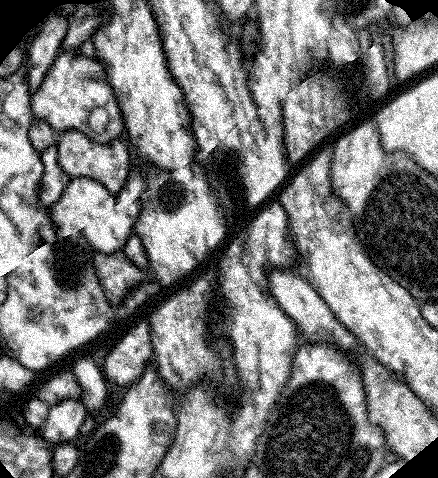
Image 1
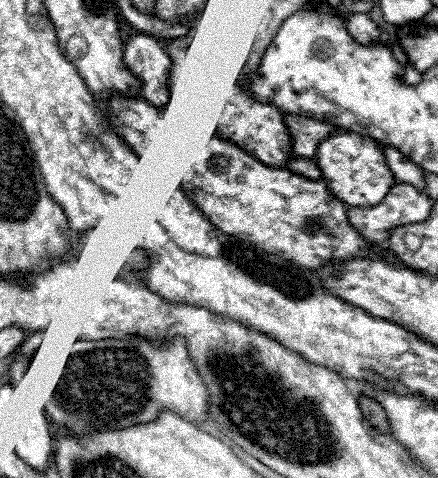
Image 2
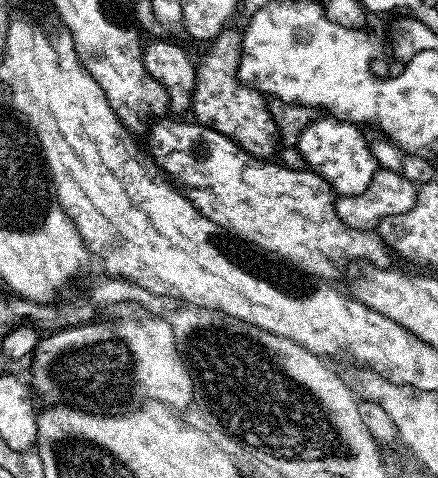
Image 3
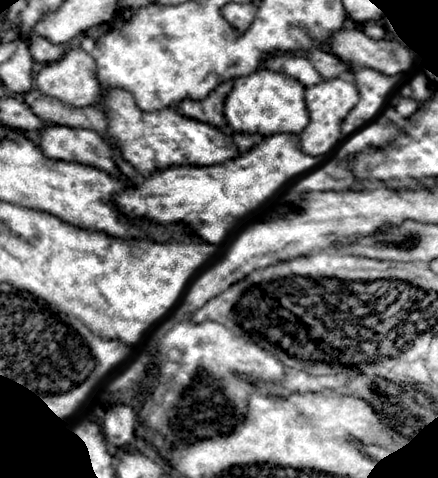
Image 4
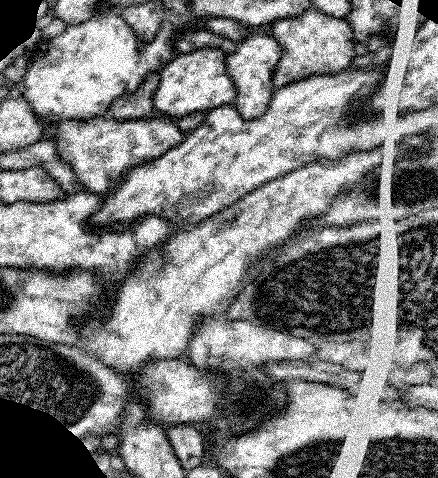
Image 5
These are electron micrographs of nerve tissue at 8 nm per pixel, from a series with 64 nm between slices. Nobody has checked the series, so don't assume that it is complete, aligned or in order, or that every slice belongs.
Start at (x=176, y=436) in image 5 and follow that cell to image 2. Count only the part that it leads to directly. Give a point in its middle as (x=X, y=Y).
(x=6, y=341)

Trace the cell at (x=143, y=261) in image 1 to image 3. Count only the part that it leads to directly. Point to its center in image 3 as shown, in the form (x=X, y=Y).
(x=292, y=159)

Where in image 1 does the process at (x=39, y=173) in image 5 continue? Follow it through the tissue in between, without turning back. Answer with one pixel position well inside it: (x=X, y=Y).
(x=124, y=361)

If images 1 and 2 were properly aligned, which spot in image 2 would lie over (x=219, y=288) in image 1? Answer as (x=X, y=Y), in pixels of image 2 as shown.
(x=180, y=207)

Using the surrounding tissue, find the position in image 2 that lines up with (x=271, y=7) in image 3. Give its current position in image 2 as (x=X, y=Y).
(x=293, y=20)

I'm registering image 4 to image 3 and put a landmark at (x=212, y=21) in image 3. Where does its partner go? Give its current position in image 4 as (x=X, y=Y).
(x=80, y=85)

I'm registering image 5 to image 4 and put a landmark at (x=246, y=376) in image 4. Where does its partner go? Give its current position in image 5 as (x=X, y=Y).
(x=290, y=365)

